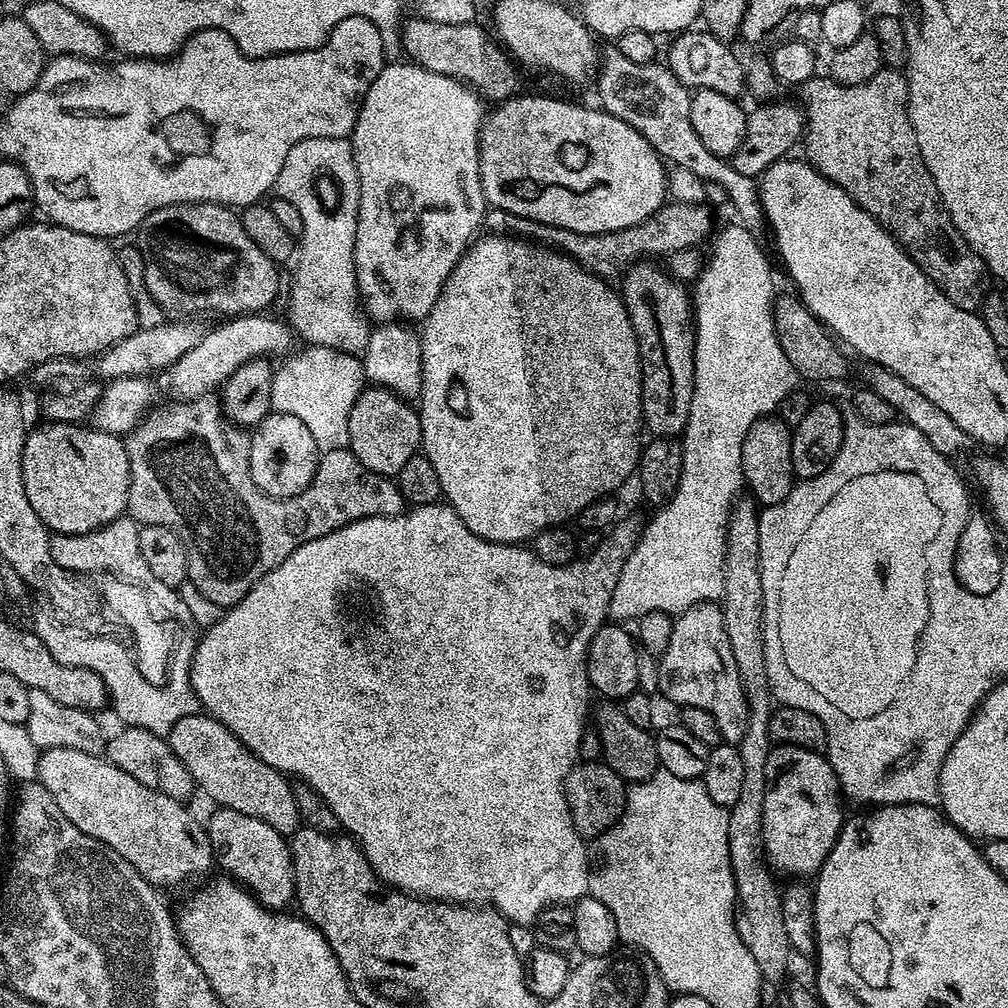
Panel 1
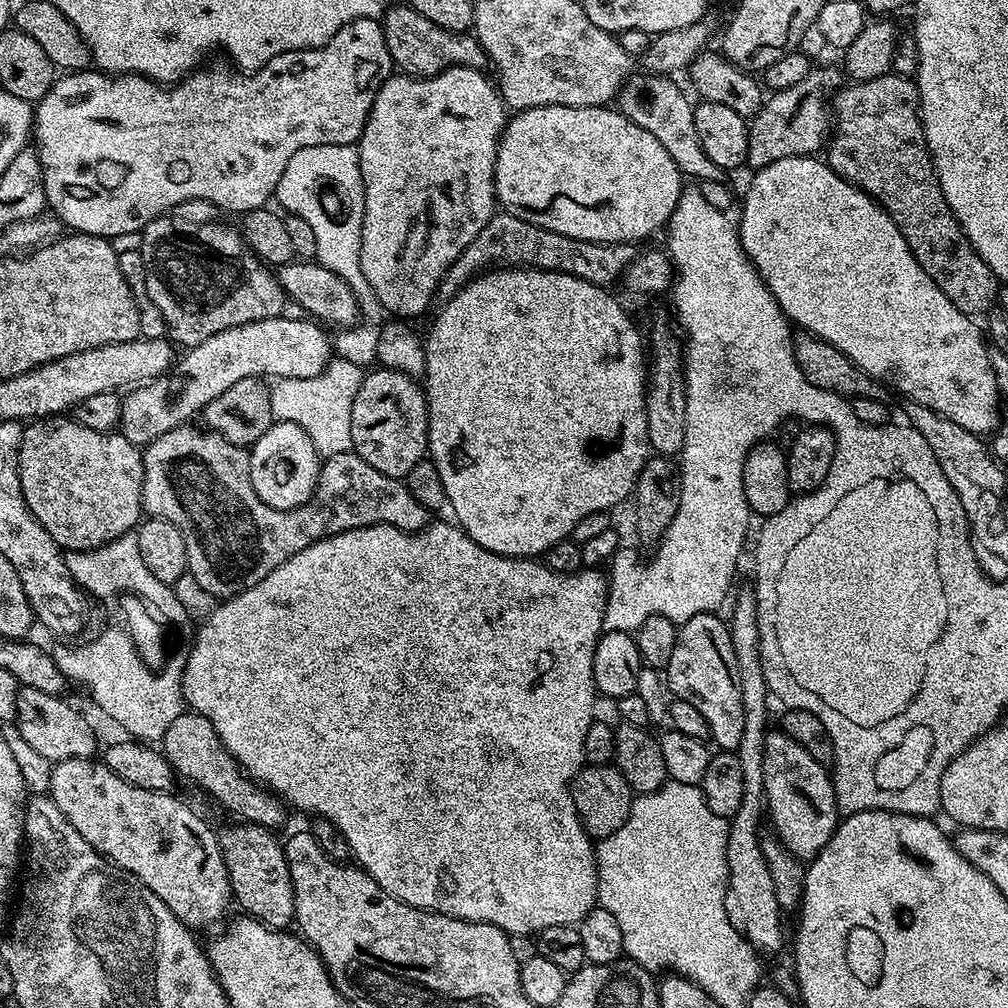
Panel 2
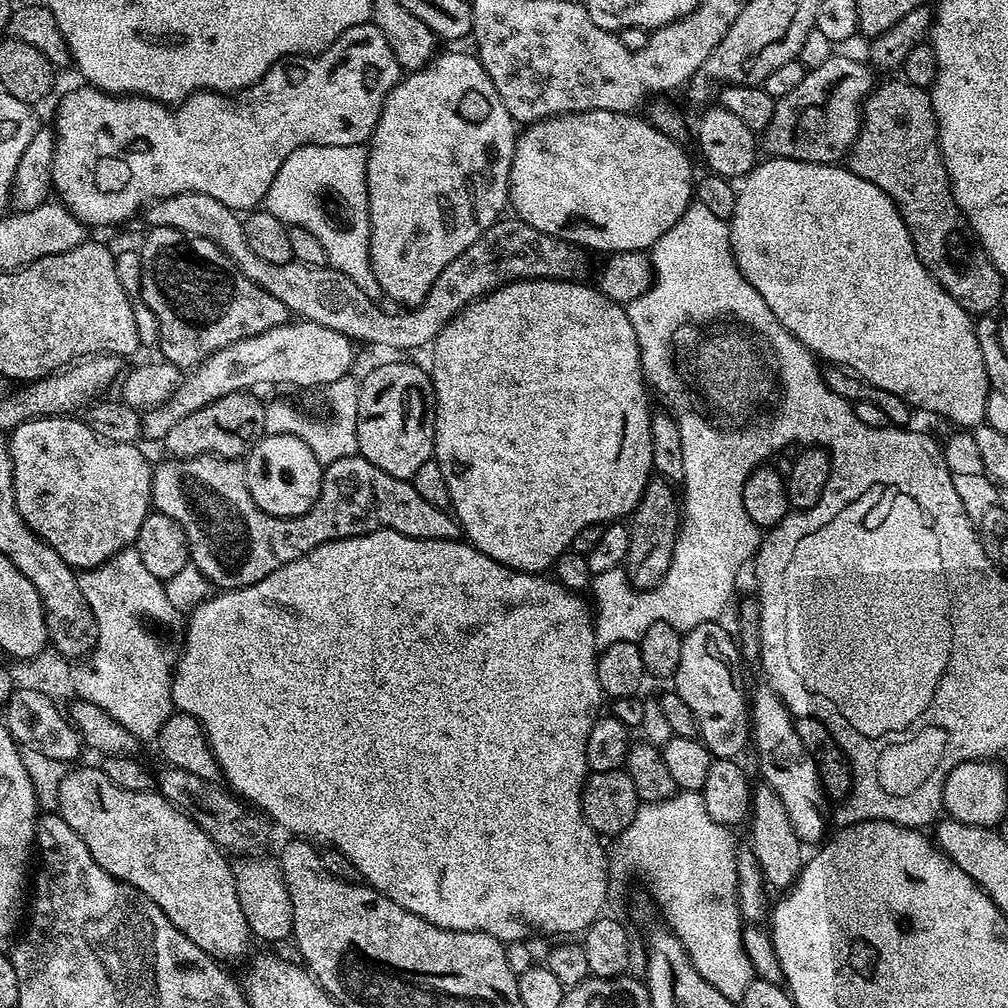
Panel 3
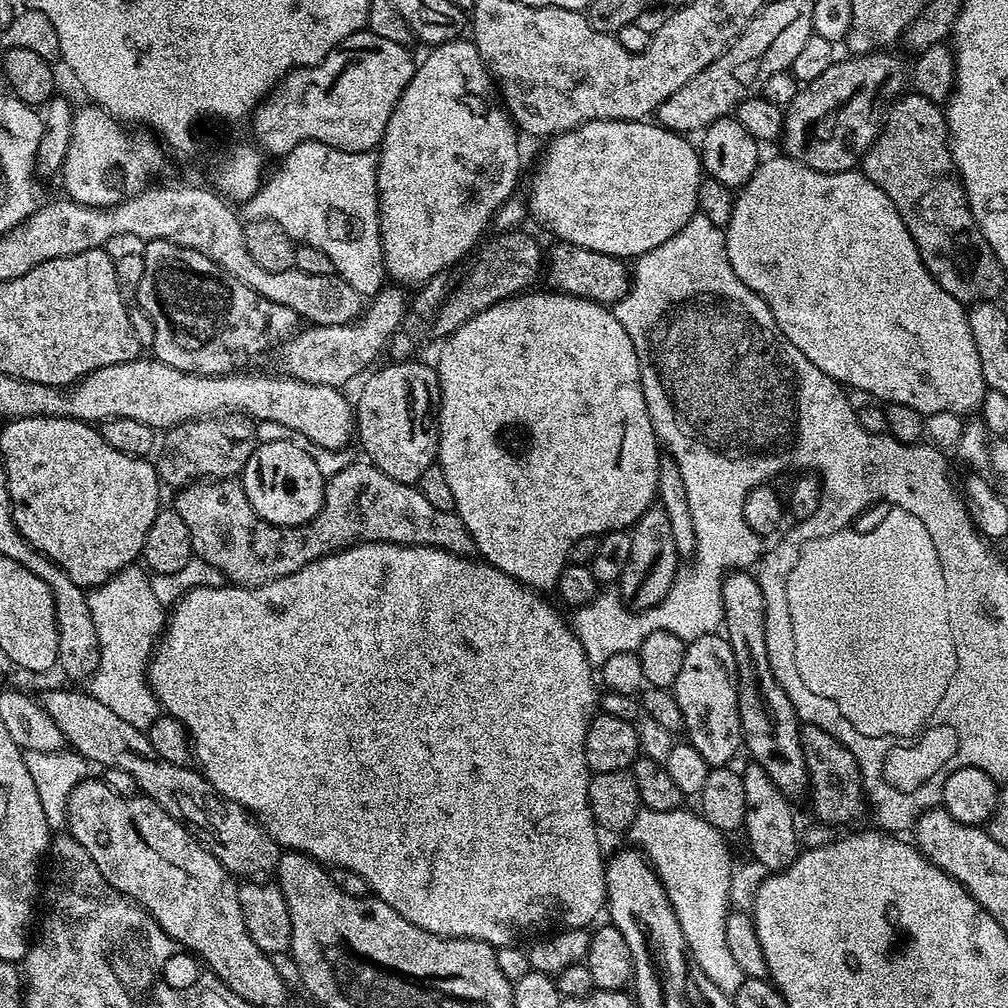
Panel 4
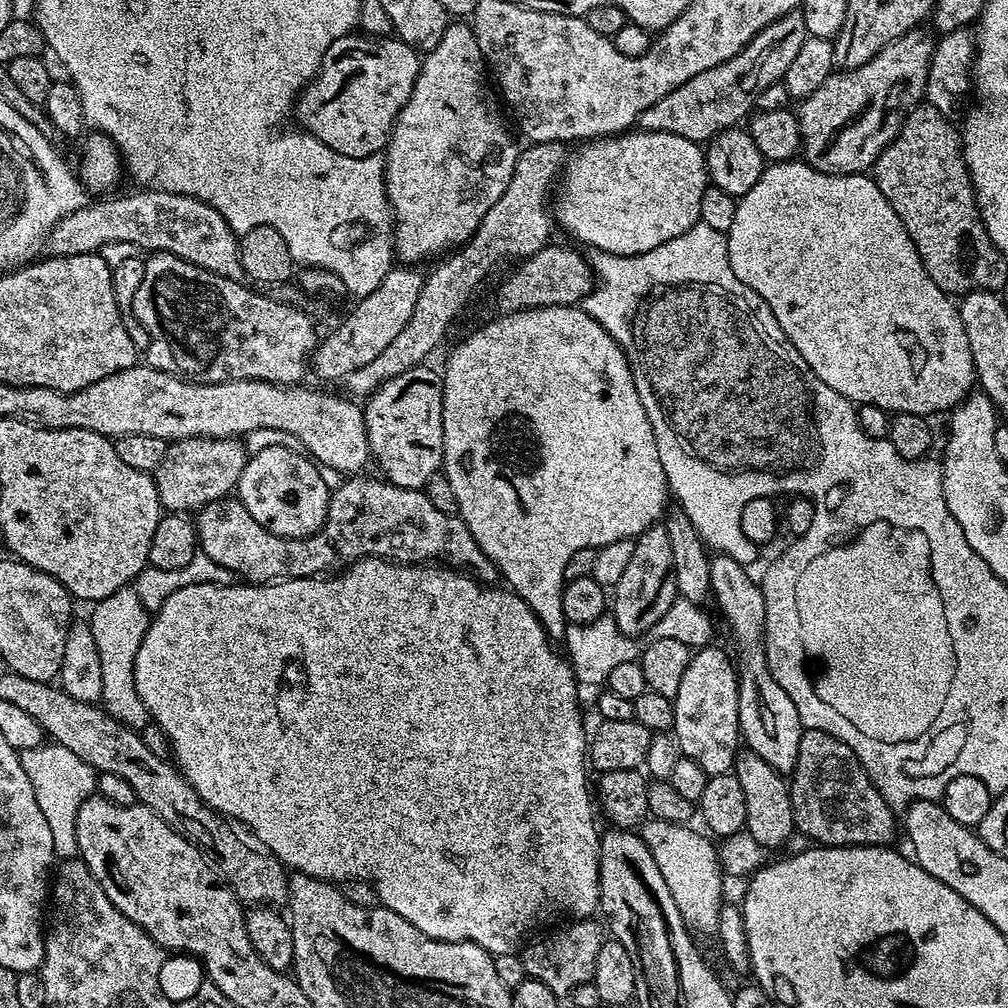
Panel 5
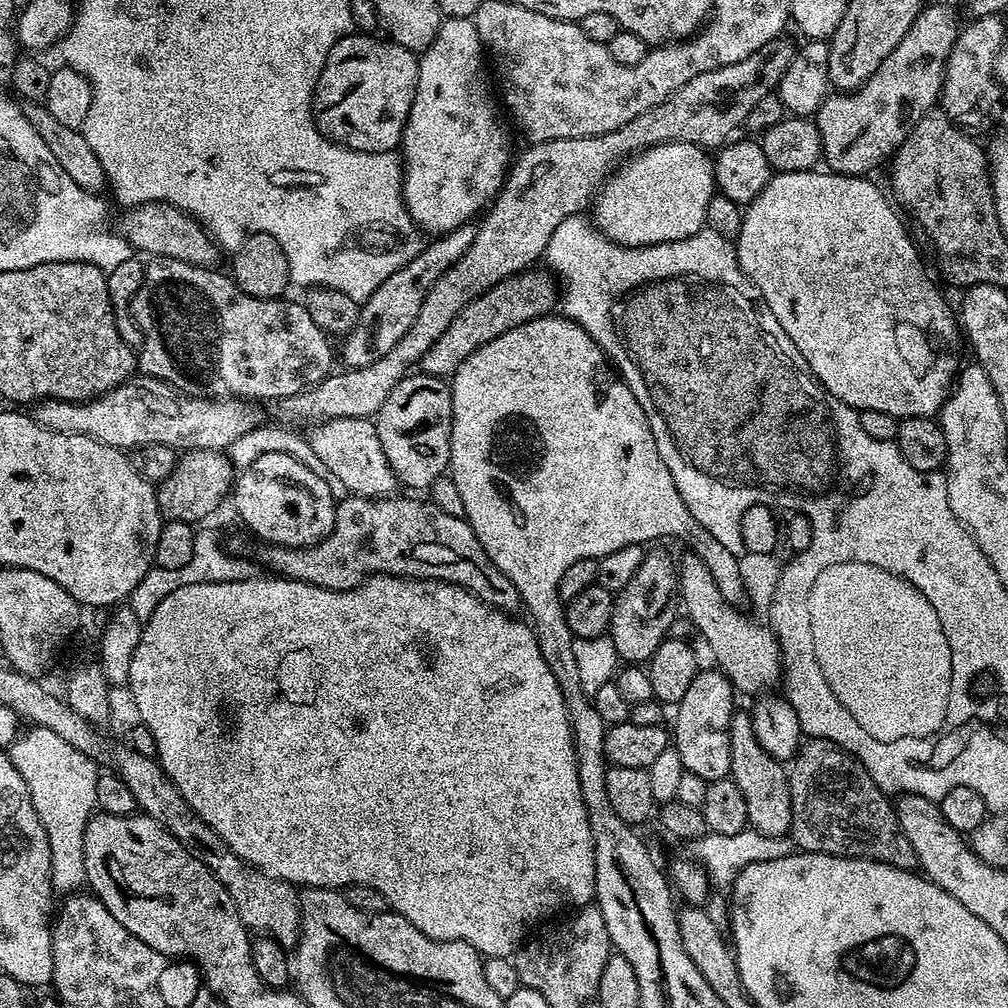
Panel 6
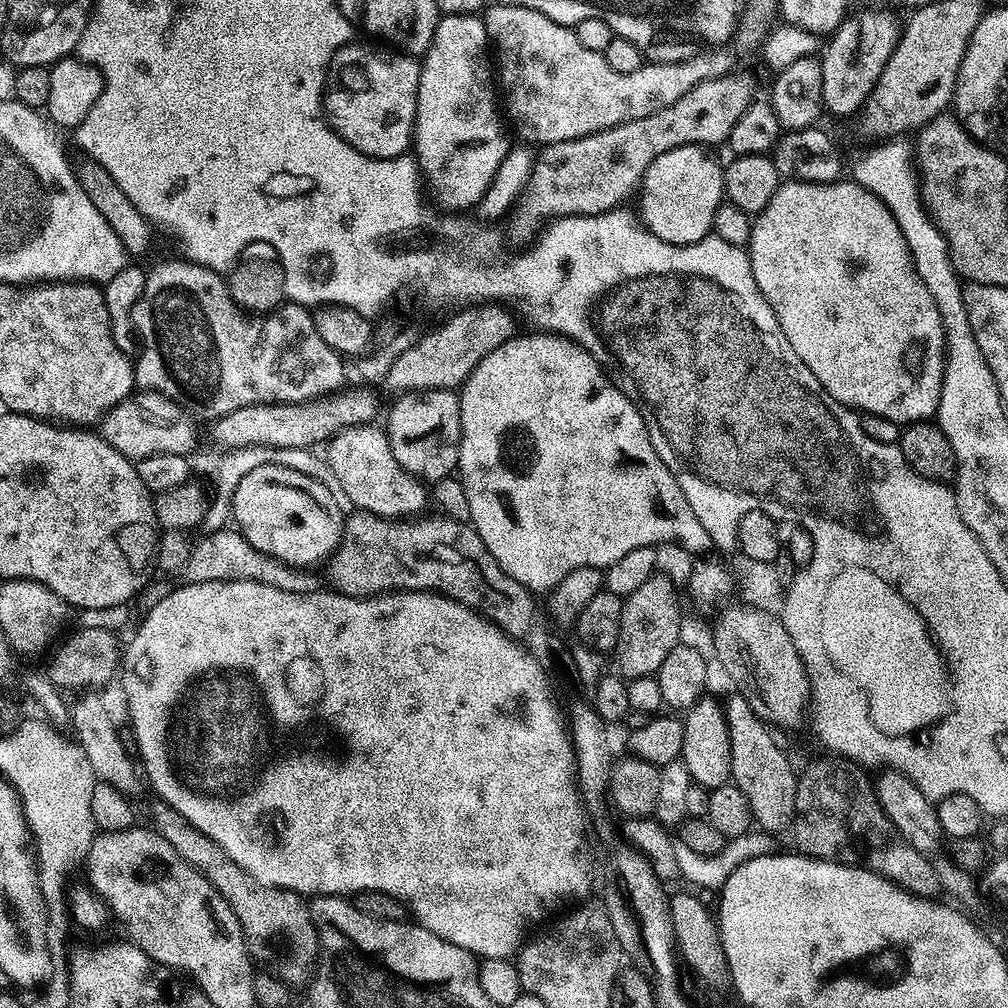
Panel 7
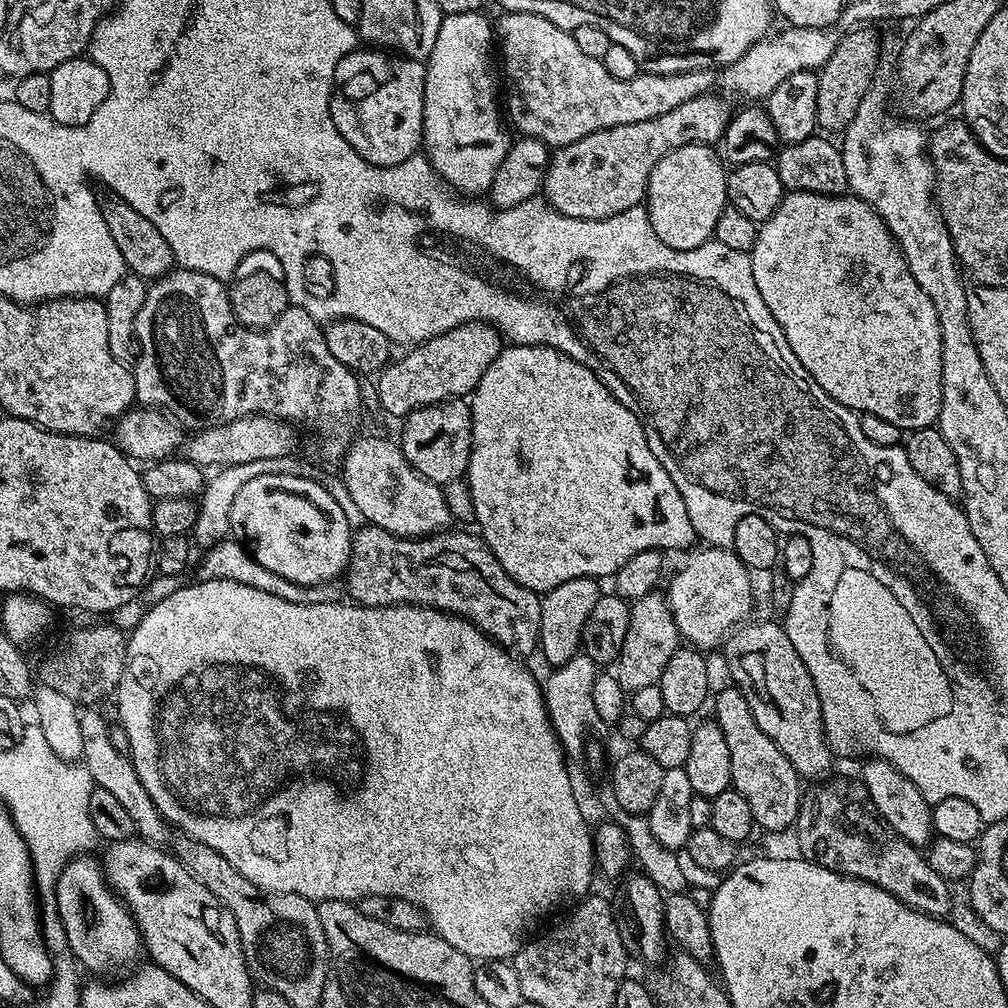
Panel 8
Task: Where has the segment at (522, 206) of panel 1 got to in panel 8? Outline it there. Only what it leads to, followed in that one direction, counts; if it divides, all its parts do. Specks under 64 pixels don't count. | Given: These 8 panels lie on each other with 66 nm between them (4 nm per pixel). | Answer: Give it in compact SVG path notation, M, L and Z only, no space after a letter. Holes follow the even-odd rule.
M687 144L666 154L648 179L646 207L654 234L674 250L694 250L713 239L715 224L727 204L725 165L717 149L706 144Z

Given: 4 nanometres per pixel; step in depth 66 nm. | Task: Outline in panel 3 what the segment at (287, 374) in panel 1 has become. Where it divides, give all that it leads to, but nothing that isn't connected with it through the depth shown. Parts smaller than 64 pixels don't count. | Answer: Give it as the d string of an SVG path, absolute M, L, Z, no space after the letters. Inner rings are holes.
M349 374L338 378L336 382L328 385L326 395L328 395L328 408L332 411L329 420L311 420L304 412L299 412L292 404L287 404L284 400L276 400L269 403L264 409L266 422L264 423L264 435L274 434L294 434L314 450L314 458L318 458L321 466L330 462L338 462L338 458L350 458L359 453L358 434L356 433L356 423L358 422L358 394L360 385L357 377Z

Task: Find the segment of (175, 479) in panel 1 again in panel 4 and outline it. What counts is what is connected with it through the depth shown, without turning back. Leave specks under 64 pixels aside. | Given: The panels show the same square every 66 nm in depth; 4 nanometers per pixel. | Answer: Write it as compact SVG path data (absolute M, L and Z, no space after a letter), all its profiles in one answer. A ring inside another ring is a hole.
M353 462L347 464L338 474L327 477L324 482L324 501L320 513L309 524L293 528L279 528L270 522L261 520L260 515L250 506L250 498L246 498L243 483L239 479L209 479L207 482L192 482L175 493L174 507L176 513L186 522L190 530L192 551L197 557L205 560L224 575L229 585L238 588L257 588L270 580L294 574L302 570L310 562L332 552L341 552L344 548L353 548L355 544L370 542L390 542L392 544L413 544L427 548L441 548L453 552L455 556L471 557L474 552L470 530L455 512L437 510L426 498L422 498L420 489L398 482L390 478L390 474L382 474L370 462Z

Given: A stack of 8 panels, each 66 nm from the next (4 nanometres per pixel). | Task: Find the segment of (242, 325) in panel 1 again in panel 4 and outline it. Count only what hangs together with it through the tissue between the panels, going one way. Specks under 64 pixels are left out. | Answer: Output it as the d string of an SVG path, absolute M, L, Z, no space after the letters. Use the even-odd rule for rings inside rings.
M385 286L371 297L370 303L367 305L366 311L359 318L352 321L350 324L339 324L338 326L304 326L297 331L296 335L291 336L289 340L285 340L279 345L278 353L280 352L280 364L283 375L292 376L295 380L302 382L310 382L311 384L321 384L322 386L330 386L331 388L343 389L344 384L348 384L363 368L371 369L377 363L380 352L387 349L388 342L391 340L394 333L401 331L400 324L406 320L406 313L410 308L410 300L406 295L405 289L400 286Z

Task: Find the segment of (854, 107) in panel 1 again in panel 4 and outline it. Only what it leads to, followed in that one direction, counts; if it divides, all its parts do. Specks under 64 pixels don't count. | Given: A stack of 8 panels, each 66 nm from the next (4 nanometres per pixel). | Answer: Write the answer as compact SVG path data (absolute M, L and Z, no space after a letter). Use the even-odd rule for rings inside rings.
M915 90L901 95L887 109L880 135L863 158L862 171L866 178L876 181L890 202L894 202L902 222L906 222L906 230L910 230L910 238L914 238L918 246L918 254L926 270L930 270L934 282L938 282L946 294L965 306L999 301L1006 286L1006 269L998 262L994 250L990 250L986 238L982 238L982 230L978 230L972 212L968 209L968 199L960 184L960 177L956 175L952 152L948 149L948 122L941 105L920 96Z

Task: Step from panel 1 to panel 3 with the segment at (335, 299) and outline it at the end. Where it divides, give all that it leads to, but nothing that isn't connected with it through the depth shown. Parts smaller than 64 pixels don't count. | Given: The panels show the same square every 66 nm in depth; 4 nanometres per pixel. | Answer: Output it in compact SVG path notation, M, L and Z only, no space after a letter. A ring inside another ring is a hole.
M302 146L282 162L270 190L264 195L263 207L282 223L305 227L314 234L322 242L328 264L346 274L371 300L379 301L382 293L370 262L367 161L368 149L364 146Z

